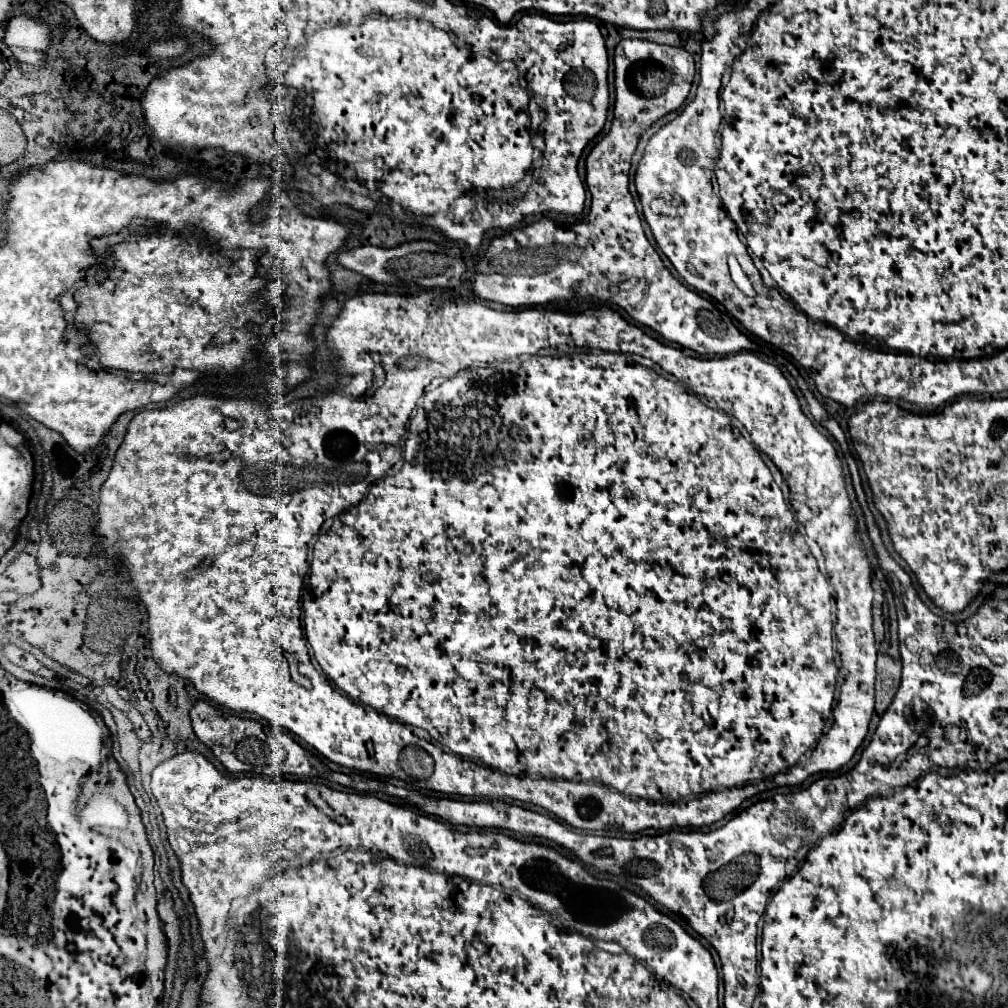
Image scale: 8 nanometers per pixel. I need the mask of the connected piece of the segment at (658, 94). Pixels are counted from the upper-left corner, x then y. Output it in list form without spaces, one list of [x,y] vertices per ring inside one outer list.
[[[622,39],[616,45],[614,65],[616,65],[614,69],[616,73],[614,121],[612,121],[608,135],[586,157],[586,183],[592,193],[590,213],[586,215],[586,219],[572,225],[574,233],[570,233],[570,227],[558,229],[554,221],[540,219],[522,229],[514,229],[502,237],[494,237],[488,245],[488,251],[484,251],[484,255],[476,255],[478,261],[470,269],[472,287],[480,299],[496,301],[508,307],[544,305],[550,301],[570,303],[570,301],[578,301],[578,297],[594,299],[594,301],[612,301],[620,305],[630,317],[640,321],[642,325],[648,325],[654,331],[658,331],[664,339],[674,341],[700,355],[716,355],[716,353],[726,355],[726,353],[736,353],[736,351],[750,351],[752,341],[732,323],[730,315],[724,309],[720,309],[720,315],[718,315],[716,303],[688,289],[686,285],[682,285],[664,267],[660,255],[648,243],[644,235],[640,215],[628,191],[630,161],[636,151],[638,139],[652,123],[656,123],[670,111],[676,111],[690,93],[690,87],[694,81],[692,55],[682,47],[658,45],[658,43],[642,41],[642,39]]]

